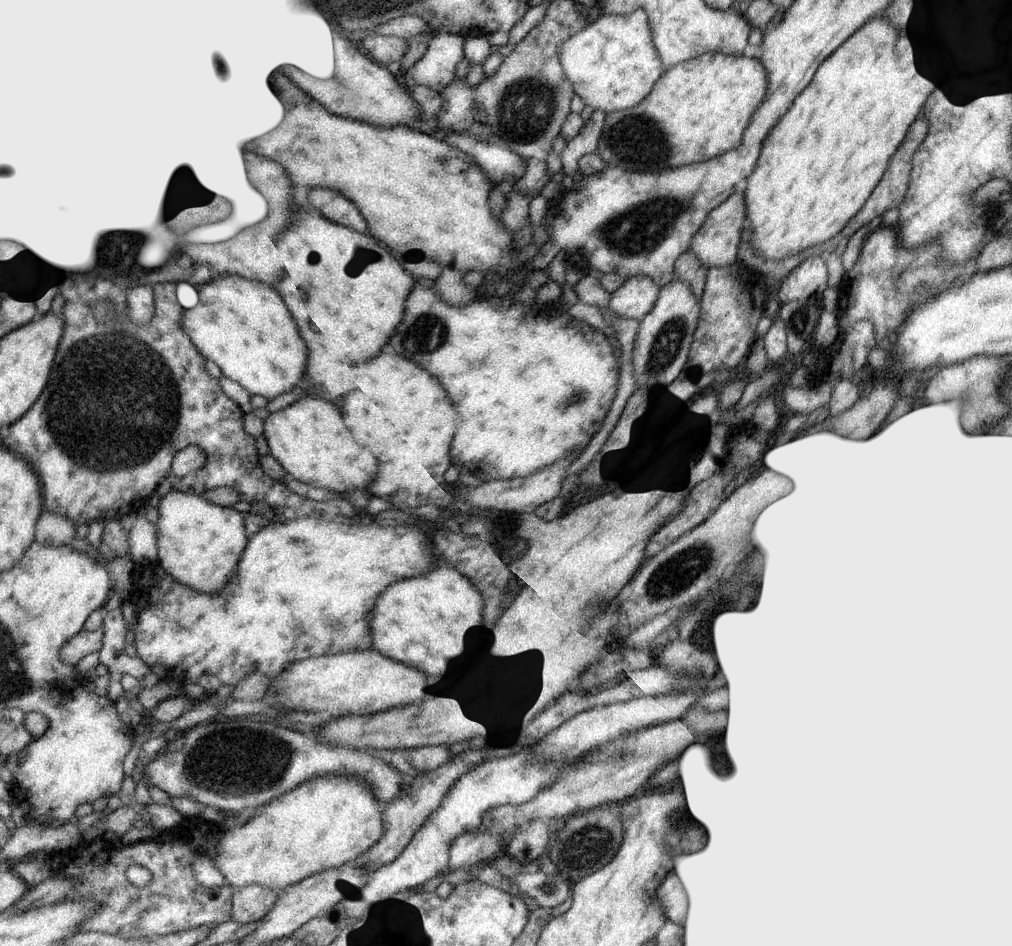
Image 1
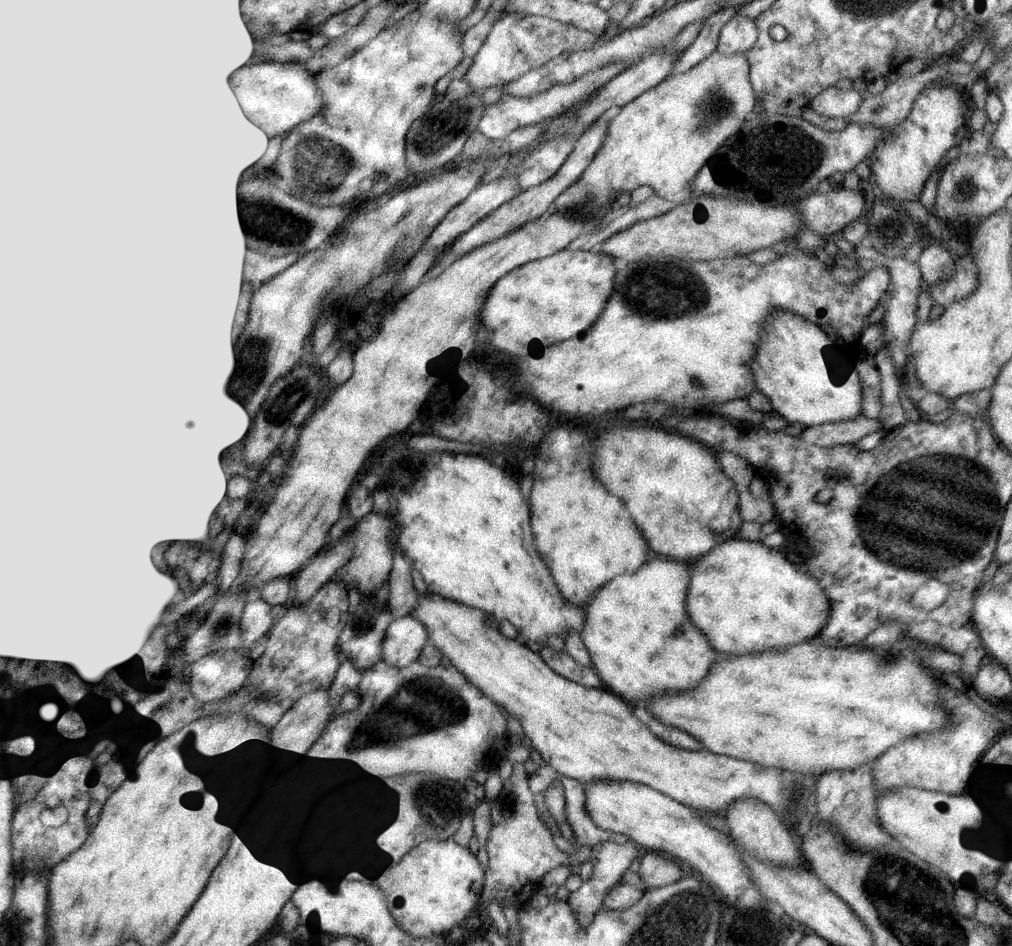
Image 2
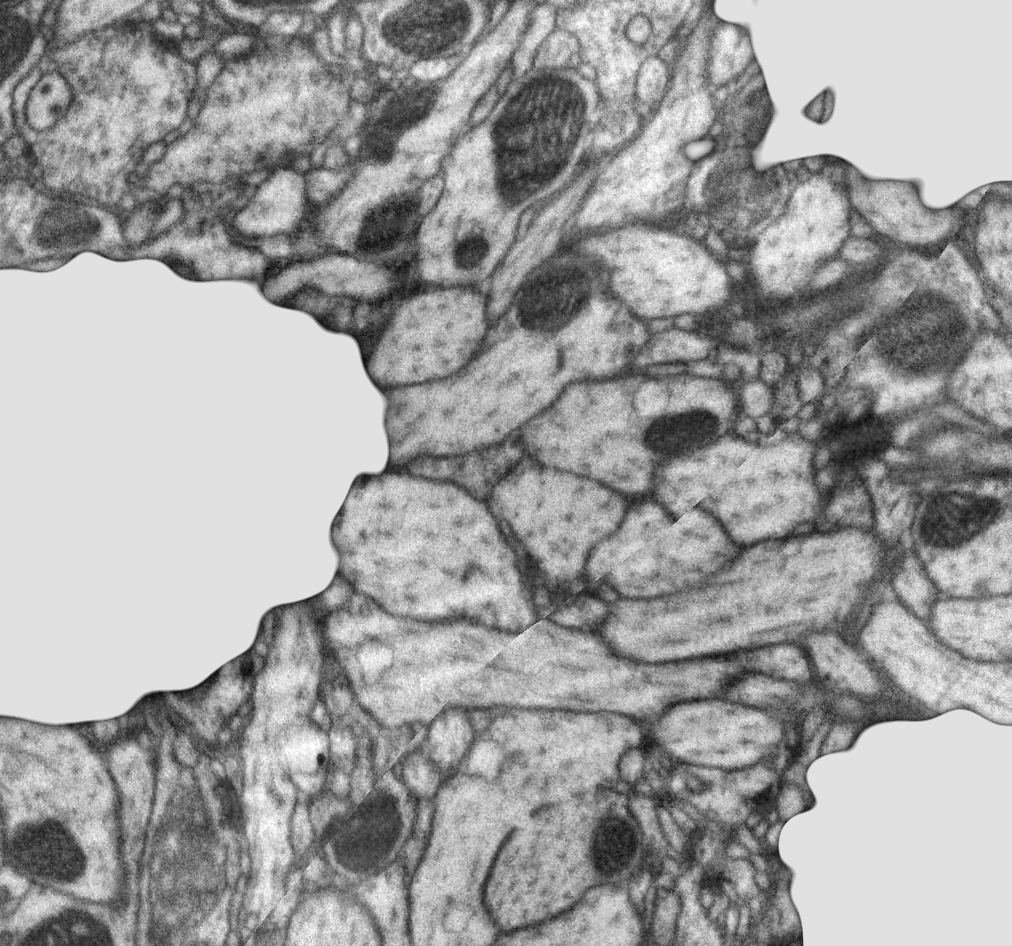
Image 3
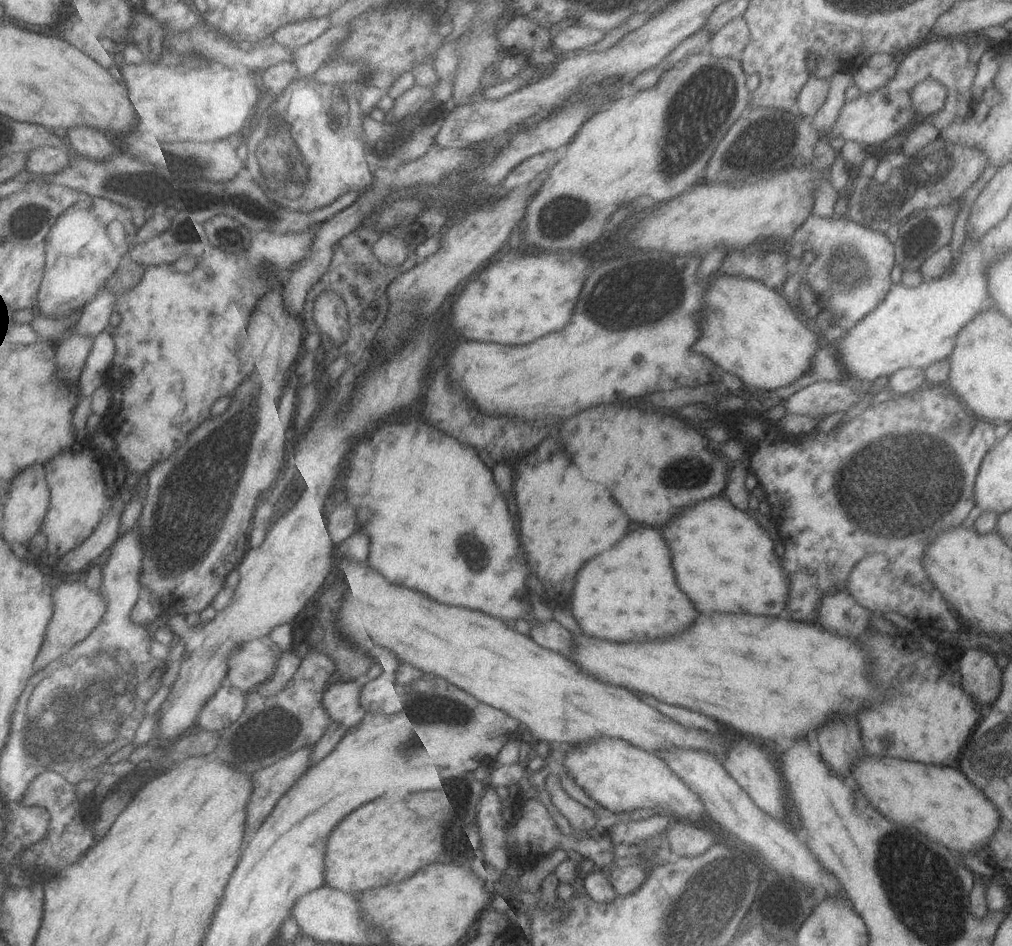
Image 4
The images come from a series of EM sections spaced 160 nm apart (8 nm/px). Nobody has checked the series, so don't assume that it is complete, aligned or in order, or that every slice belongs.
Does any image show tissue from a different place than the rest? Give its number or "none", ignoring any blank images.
none

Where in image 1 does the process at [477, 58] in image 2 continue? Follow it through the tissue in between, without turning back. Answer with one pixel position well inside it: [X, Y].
[478, 916]

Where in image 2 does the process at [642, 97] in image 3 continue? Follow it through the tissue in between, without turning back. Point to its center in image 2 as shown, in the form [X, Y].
[831, 103]

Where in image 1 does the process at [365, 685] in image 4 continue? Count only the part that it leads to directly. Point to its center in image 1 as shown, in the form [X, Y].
[636, 298]

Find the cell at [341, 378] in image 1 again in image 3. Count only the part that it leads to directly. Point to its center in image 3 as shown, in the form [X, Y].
[669, 546]

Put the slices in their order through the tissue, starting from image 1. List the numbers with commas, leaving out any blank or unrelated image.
1, 2, 4, 3

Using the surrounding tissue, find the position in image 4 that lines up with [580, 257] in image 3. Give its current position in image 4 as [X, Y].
[661, 270]

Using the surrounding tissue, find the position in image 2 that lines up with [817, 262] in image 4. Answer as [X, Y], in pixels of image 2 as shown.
[840, 285]

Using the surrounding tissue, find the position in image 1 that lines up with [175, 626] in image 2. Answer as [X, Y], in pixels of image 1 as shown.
[835, 328]

